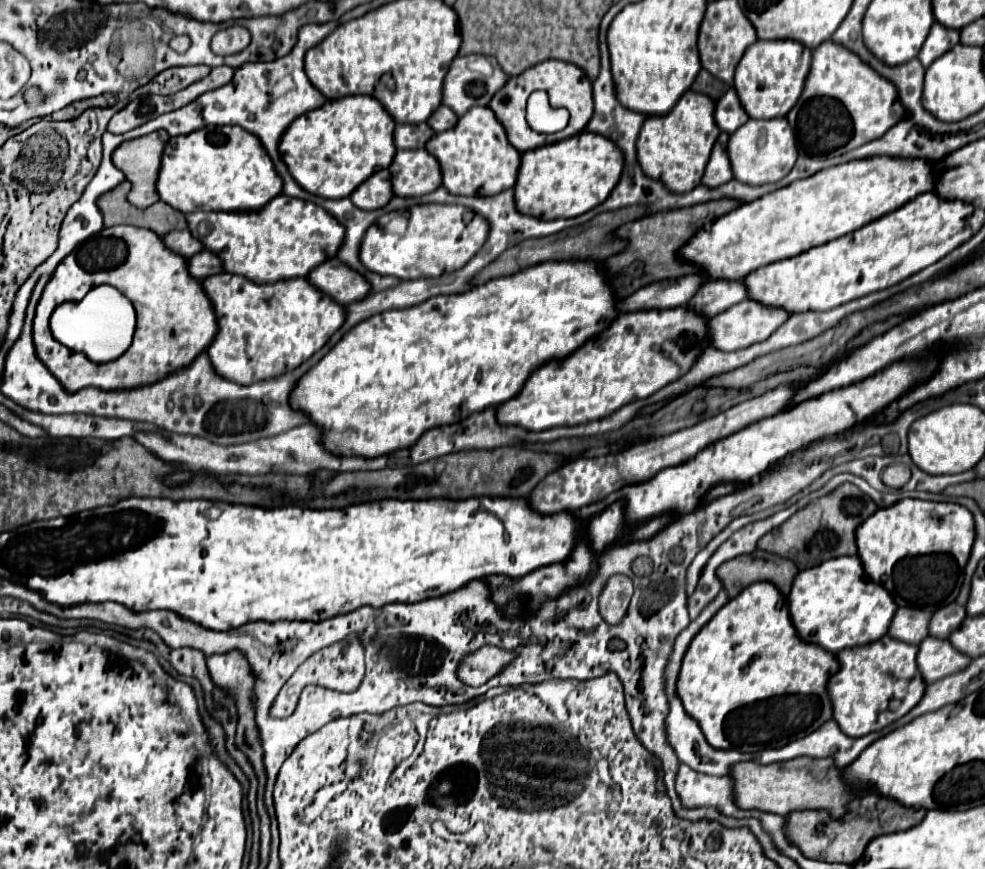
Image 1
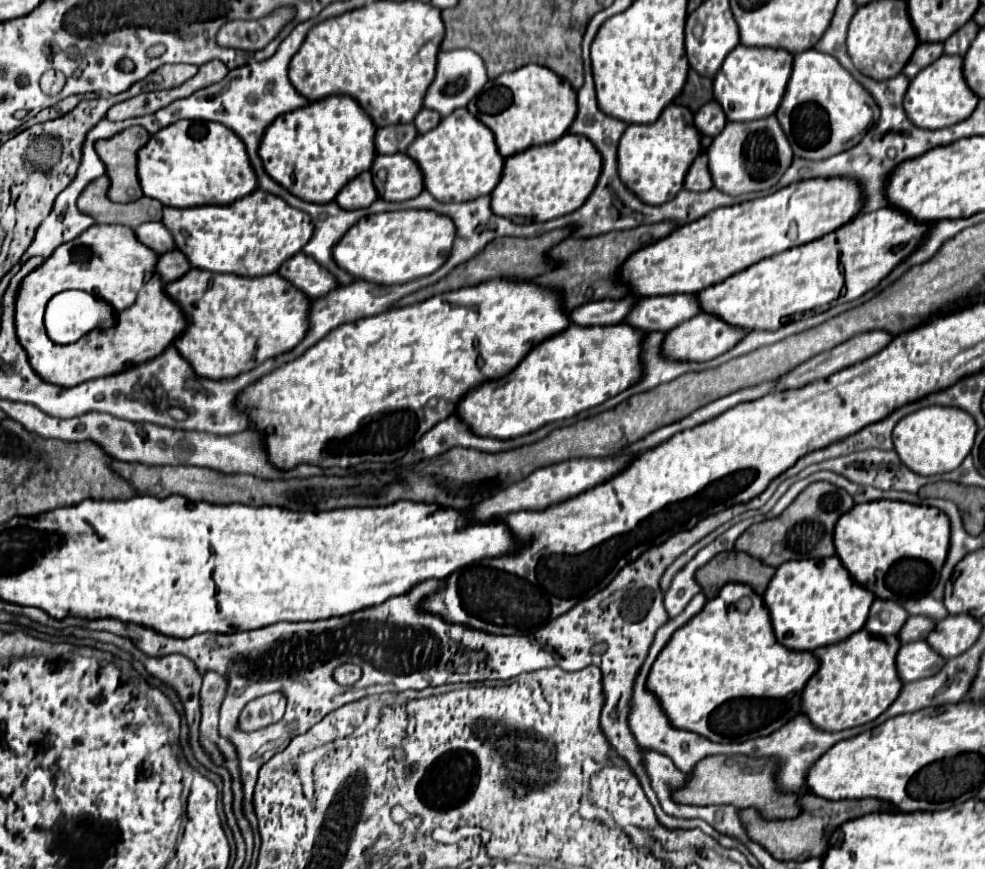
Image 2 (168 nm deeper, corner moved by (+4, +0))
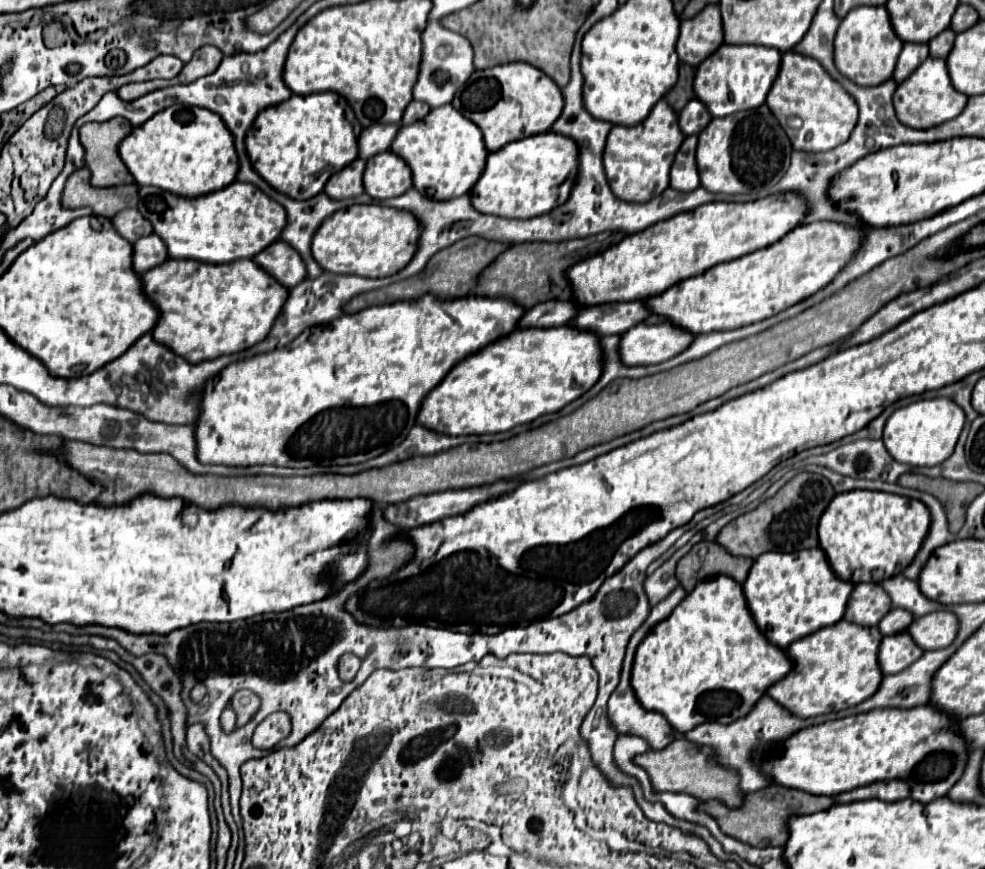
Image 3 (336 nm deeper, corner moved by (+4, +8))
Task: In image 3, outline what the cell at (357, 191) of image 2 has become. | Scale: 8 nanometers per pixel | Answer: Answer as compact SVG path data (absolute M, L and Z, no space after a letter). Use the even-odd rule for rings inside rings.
M356 159L354 163L348 163L342 167L338 173L334 173L328 183L324 185L324 193L332 199L346 199L346 197L356 197L364 193L362 185L362 173L364 173L366 161Z

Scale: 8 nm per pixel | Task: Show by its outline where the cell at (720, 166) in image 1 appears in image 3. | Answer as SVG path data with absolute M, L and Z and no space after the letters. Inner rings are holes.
M686 137L682 147L678 149L678 155L674 159L674 167L670 169L670 187L678 191L692 191L694 187L700 187L698 171L696 171L696 141L698 137Z

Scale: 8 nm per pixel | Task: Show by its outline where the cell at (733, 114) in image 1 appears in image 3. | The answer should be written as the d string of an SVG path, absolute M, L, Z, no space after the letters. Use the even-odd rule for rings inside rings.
M696 99L690 101L680 113L678 113L678 125L680 131L688 137L688 135L698 135L708 123L710 123L710 113L706 111L706 107L702 107L702 103L698 103Z

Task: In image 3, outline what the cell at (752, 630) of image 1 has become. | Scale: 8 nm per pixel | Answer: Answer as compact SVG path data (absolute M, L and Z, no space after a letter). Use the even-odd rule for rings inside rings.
M726 575L706 579L694 587L670 613L670 617L656 623L636 649L630 685L640 705L648 711L662 713L666 721L680 733L694 729L706 721L732 723L744 717L756 701L764 695L764 689L792 671L792 661L786 651L772 645L756 627L750 617L742 585Z

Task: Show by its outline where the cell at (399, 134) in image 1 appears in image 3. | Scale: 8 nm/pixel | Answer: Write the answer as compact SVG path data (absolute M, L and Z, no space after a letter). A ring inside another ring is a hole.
M376 123L374 127L366 127L360 133L360 141L358 141L358 157L360 159L370 159L382 151L386 151L394 139L394 135L398 133L400 125L382 125Z

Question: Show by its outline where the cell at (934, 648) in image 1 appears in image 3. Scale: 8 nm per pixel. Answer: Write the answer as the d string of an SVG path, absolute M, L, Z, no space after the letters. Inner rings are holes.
M908 633L884 637L880 655L878 655L878 665L882 667L882 675L892 675L892 673L906 669L910 663L920 659L922 653L924 651L918 645L914 645L914 641Z

